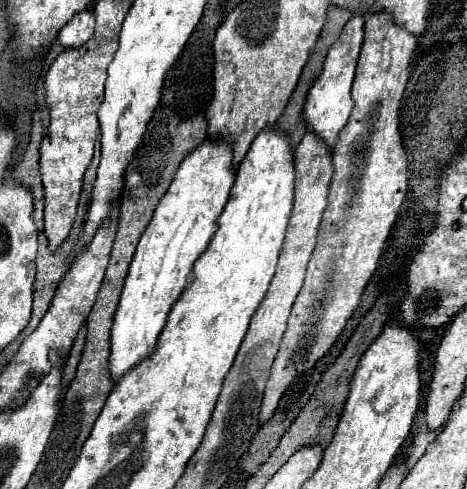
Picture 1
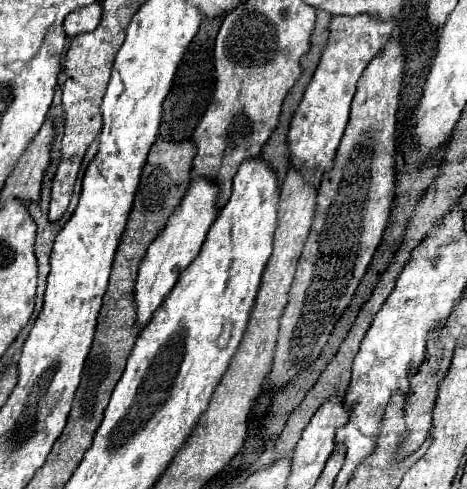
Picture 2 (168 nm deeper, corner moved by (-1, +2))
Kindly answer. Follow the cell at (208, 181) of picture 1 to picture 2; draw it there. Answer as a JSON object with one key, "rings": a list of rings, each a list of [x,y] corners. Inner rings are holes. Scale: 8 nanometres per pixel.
{"rings":[[[195,178],[181,200],[179,208],[169,218],[163,232],[153,240],[147,250],[145,260],[139,266],[139,276],[135,282],[135,304],[137,304],[137,324],[145,328],[153,316],[153,312],[161,306],[167,292],[175,286],[179,274],[195,260],[201,250],[201,244],[209,232],[209,226],[217,218],[217,186],[203,178]]]}

